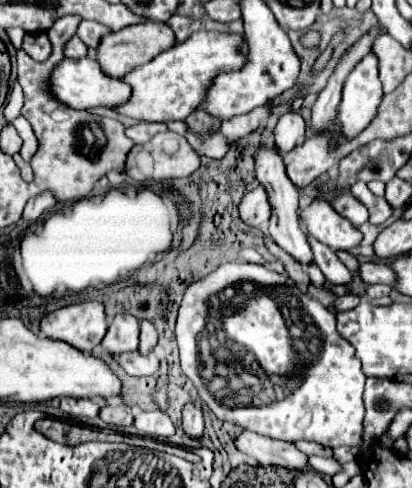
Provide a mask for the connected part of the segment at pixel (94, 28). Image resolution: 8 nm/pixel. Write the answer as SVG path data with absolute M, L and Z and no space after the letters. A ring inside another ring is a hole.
M81 21L79 27L77 27L77 37L87 45L91 47L91 51L95 51L97 47L97 41L109 33L107 27L103 27L101 23L95 23L95 21Z

